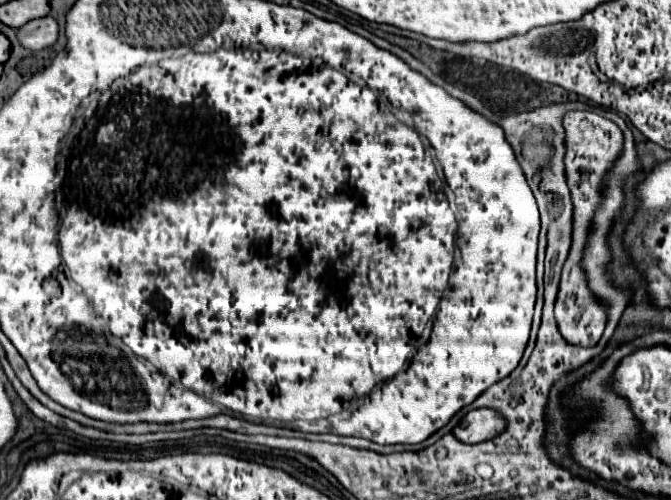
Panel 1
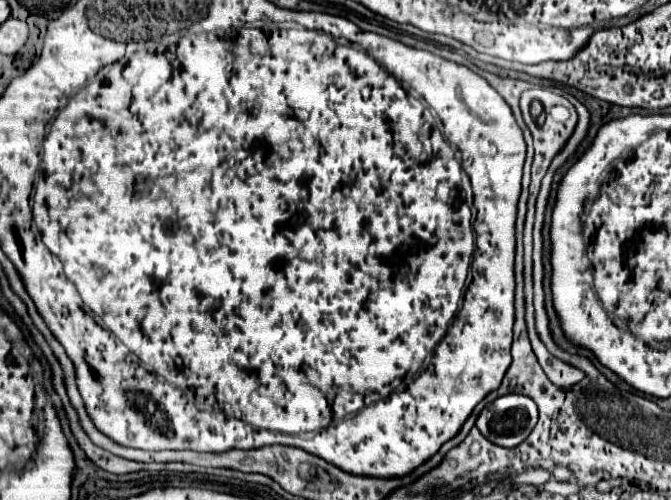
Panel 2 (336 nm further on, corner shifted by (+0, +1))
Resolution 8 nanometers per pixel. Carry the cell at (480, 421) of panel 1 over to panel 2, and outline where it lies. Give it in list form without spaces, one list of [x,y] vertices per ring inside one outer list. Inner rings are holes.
[[[505,394],[483,408],[475,426],[493,444],[513,448],[533,432],[535,424],[537,404],[523,394]]]

